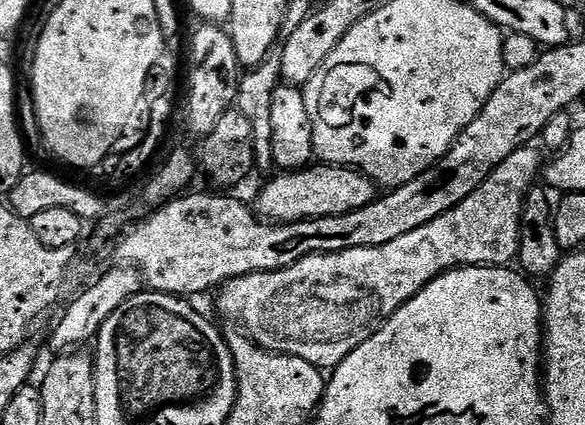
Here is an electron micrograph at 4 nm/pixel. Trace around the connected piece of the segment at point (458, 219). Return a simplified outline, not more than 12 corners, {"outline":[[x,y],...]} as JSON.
{"outline":[[518,148],[378,248],[219,287],[269,354],[331,371],[426,284],[507,267],[542,170]]}

